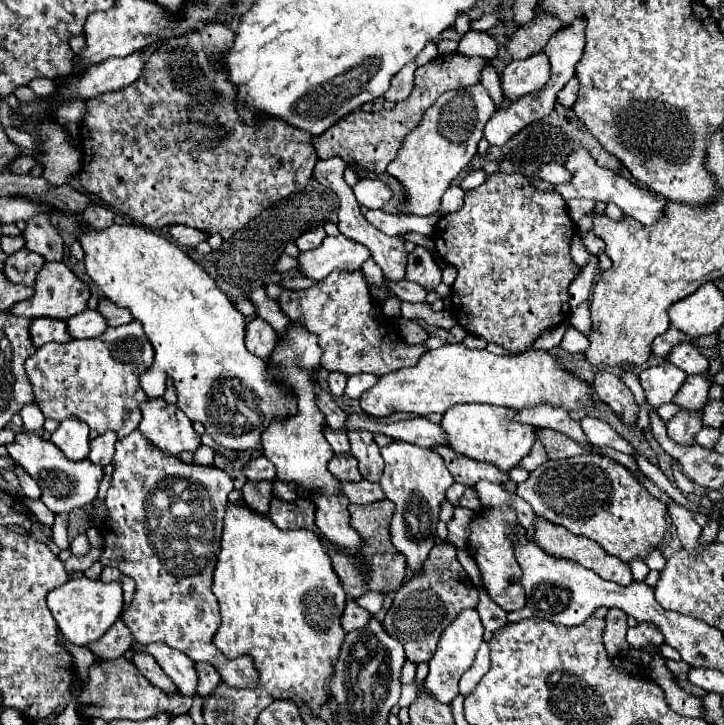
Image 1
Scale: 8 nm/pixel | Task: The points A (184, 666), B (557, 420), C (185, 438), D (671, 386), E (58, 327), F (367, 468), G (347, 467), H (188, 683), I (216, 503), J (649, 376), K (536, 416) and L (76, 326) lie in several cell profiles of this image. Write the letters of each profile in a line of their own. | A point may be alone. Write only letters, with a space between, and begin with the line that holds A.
A H
B K
C
D J
E
F
G
I
L

